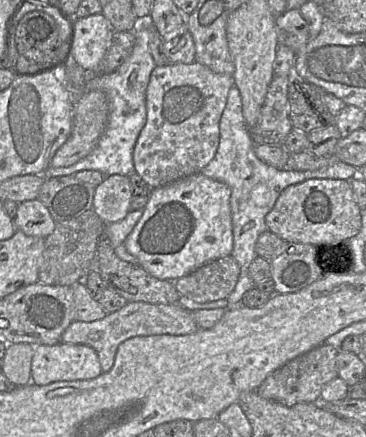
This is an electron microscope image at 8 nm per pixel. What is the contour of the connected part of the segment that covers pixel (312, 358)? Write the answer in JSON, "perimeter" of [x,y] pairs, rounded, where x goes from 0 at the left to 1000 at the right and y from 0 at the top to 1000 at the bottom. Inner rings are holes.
{"perimeter":[[[883,785],[863,796],[787,826],[770,840],[740,851],[702,888],[708,906],[781,929],[811,922],[874,922],[874,902],[885,881],[923,860],[918,817],[926,801]]]}

